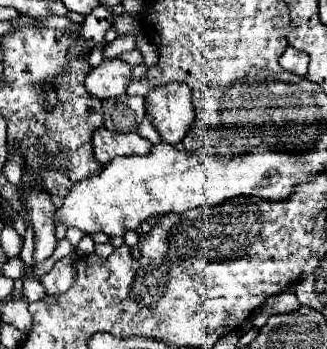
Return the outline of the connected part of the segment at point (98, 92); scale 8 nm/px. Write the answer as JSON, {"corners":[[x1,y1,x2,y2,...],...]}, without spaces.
{"corners":[[110,58,104,60,100,66,90,70,86,76,86,90,100,100,106,98,118,98,126,94,126,88,132,80,132,64,120,60,120,58]]}

